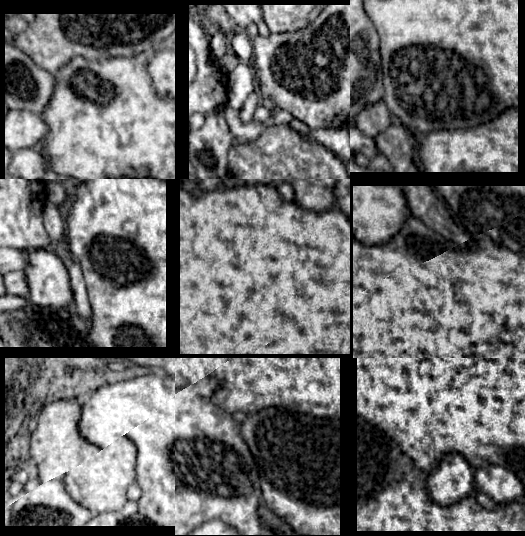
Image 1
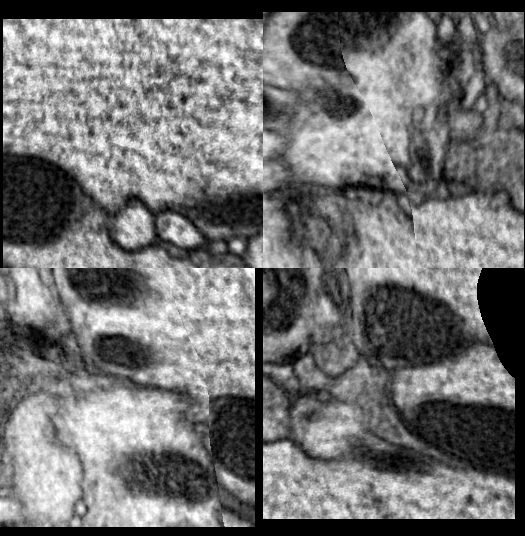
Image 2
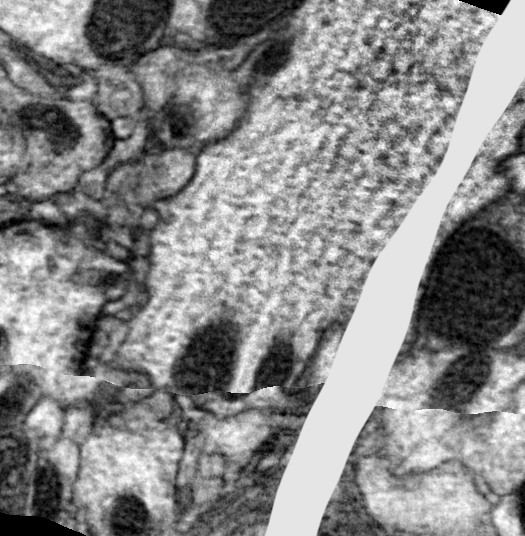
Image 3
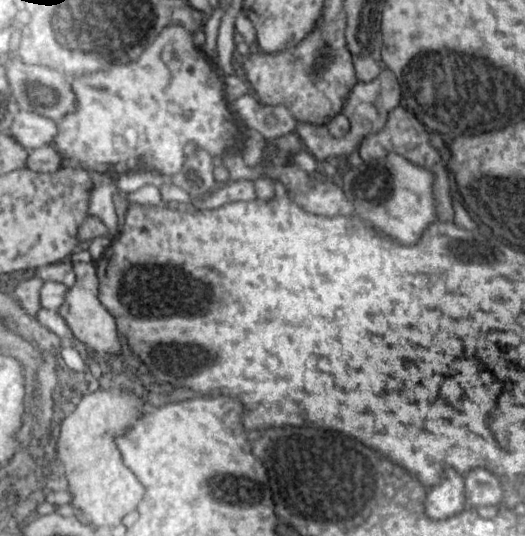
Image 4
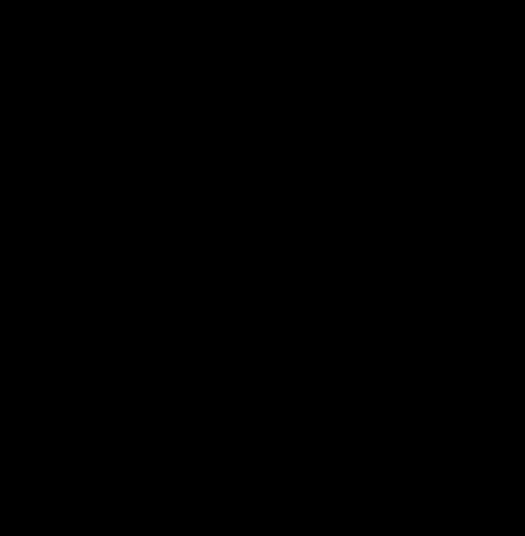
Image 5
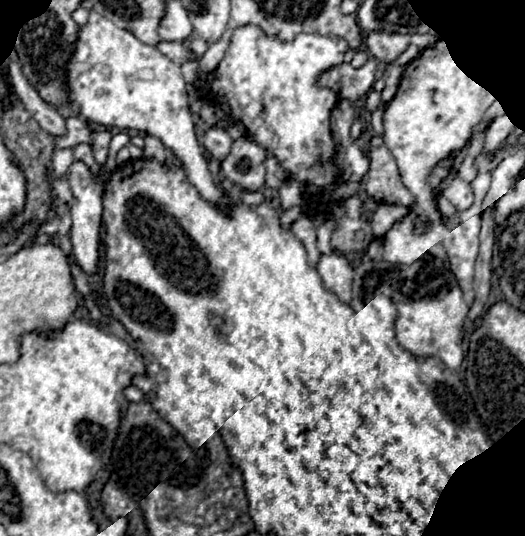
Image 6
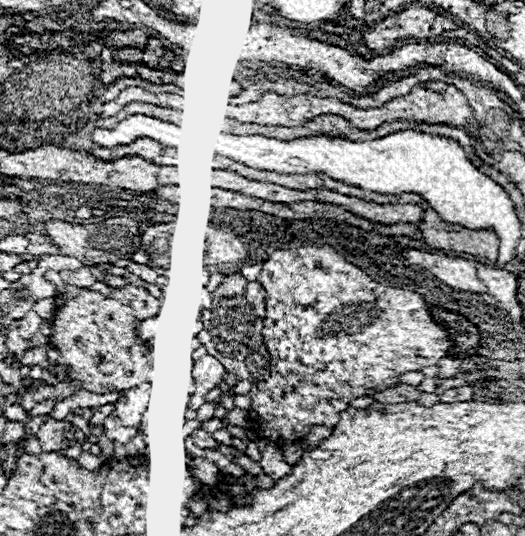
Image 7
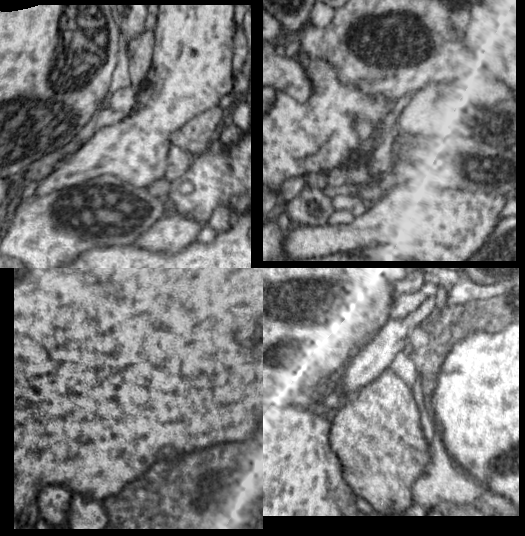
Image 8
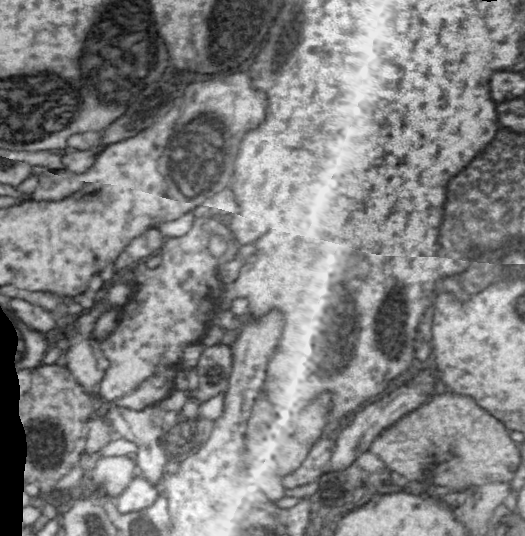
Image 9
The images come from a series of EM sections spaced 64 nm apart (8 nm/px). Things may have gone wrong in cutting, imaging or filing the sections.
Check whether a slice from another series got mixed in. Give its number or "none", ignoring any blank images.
7

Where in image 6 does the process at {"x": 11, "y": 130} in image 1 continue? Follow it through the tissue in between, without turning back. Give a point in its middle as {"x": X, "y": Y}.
{"x": 174, "y": 26}

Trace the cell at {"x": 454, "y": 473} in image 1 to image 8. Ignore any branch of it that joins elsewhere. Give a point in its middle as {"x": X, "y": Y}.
{"x": 85, "y": 521}

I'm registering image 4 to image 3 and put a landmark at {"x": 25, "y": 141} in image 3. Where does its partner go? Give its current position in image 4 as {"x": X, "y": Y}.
{"x": 292, "y": 38}

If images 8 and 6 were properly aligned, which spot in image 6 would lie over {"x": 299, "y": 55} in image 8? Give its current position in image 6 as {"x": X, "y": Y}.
{"x": 338, "y": 52}

